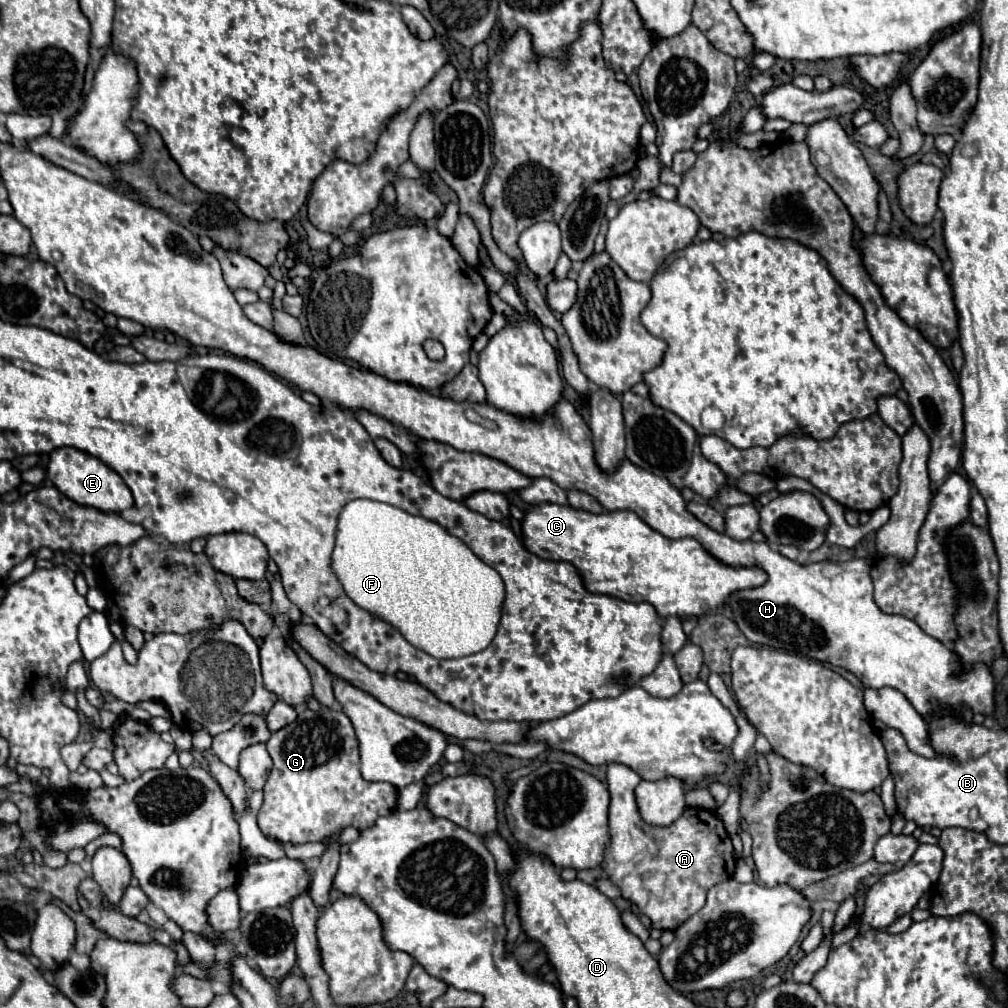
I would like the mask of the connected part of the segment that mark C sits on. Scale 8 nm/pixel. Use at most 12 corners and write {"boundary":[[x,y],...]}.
{"boundary":[[543,502],[523,544],[587,592],[701,616],[761,586],[629,510]]}

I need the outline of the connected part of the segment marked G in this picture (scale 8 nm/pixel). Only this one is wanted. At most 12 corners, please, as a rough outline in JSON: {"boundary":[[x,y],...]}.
{"boundary":[[341,708],[267,740],[259,828],[321,842],[391,814]]}

